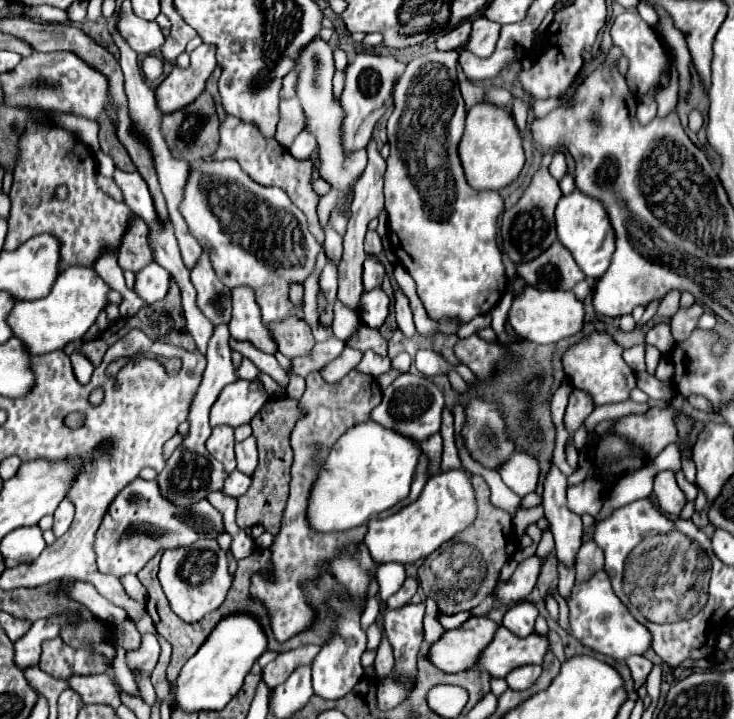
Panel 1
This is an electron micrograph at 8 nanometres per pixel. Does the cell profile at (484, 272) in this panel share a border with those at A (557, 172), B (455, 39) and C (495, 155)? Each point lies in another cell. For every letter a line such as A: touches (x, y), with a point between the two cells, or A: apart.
A: apart
B: touches (462, 44)
C: touches (460, 161)

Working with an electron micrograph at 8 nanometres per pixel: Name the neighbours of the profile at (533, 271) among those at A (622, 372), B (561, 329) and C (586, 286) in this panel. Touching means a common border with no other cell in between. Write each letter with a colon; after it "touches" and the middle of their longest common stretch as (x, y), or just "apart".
A: apart
B: touches (547, 288)
C: touches (577, 283)

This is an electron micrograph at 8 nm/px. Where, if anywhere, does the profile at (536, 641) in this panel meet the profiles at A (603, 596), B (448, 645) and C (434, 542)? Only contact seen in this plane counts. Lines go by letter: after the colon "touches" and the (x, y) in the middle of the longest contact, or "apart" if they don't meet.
A: apart
B: touches (485, 646)
C: apart

